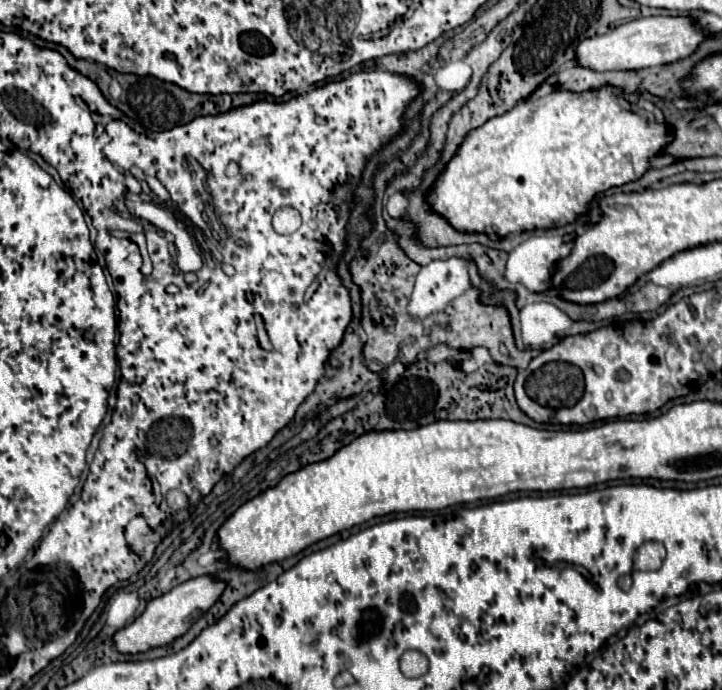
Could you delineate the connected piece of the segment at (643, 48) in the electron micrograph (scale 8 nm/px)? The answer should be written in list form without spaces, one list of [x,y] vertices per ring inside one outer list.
[[[647,17],[635,19],[615,27],[613,31],[583,39],[575,47],[575,61],[579,67],[591,71],[639,71],[647,67],[657,67],[665,63],[673,63],[691,55],[701,43],[705,31],[697,29],[689,17]]]

